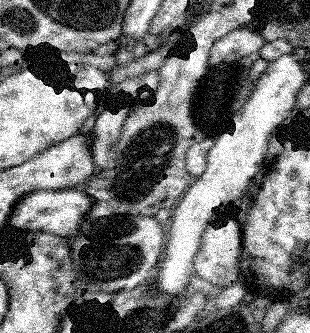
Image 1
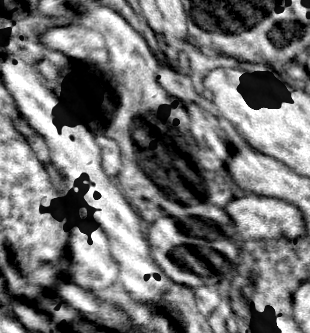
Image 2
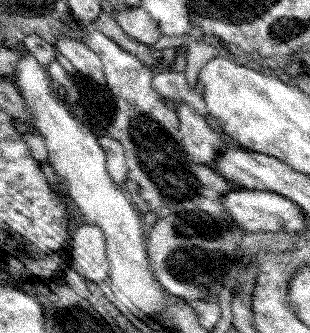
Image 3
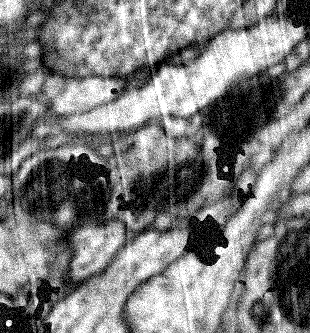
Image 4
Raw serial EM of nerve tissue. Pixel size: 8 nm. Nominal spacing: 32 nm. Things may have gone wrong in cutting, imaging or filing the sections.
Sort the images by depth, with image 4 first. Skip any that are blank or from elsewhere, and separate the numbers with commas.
4, 1, 2, 3

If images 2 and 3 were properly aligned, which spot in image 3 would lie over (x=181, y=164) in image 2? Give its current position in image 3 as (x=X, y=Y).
(x=173, y=161)

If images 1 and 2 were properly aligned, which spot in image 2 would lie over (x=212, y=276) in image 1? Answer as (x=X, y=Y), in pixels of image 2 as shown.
(x=103, y=280)

